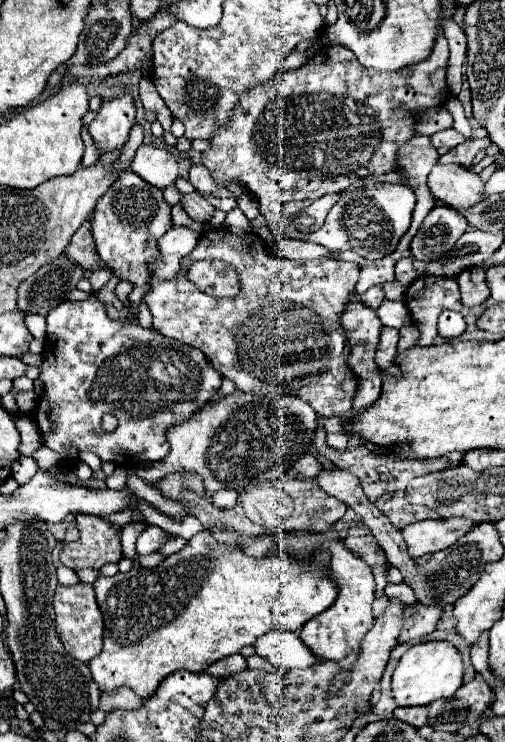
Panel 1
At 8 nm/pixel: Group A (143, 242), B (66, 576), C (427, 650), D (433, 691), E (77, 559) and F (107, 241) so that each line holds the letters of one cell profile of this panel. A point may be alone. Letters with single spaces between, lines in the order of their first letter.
A F
B
C D
E

